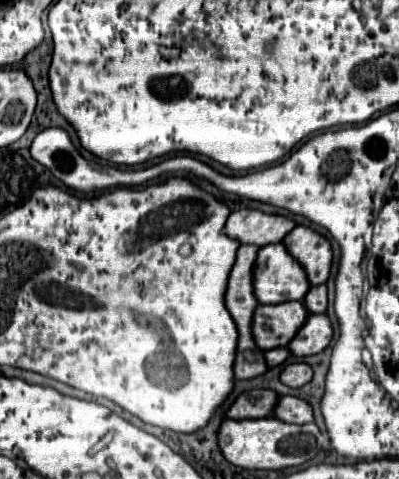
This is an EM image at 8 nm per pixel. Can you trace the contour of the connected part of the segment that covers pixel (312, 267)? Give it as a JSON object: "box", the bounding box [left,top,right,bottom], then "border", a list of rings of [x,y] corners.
{"box":[282,226,332,286],"border":[[[296,226],[292,232],[286,234],[282,244],[290,252],[290,256],[298,260],[300,266],[304,266],[310,286],[318,286],[328,280],[332,250],[326,238],[306,226]]]}

